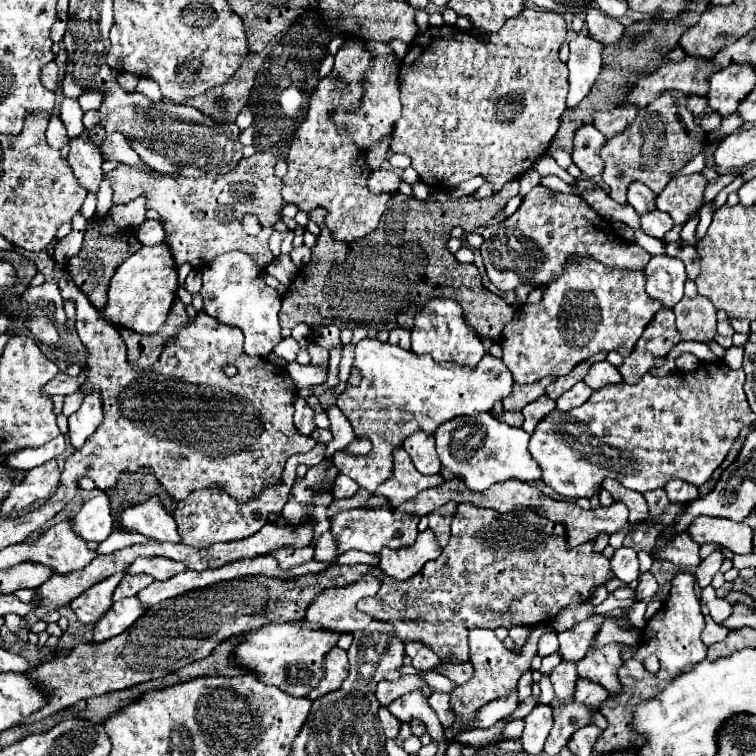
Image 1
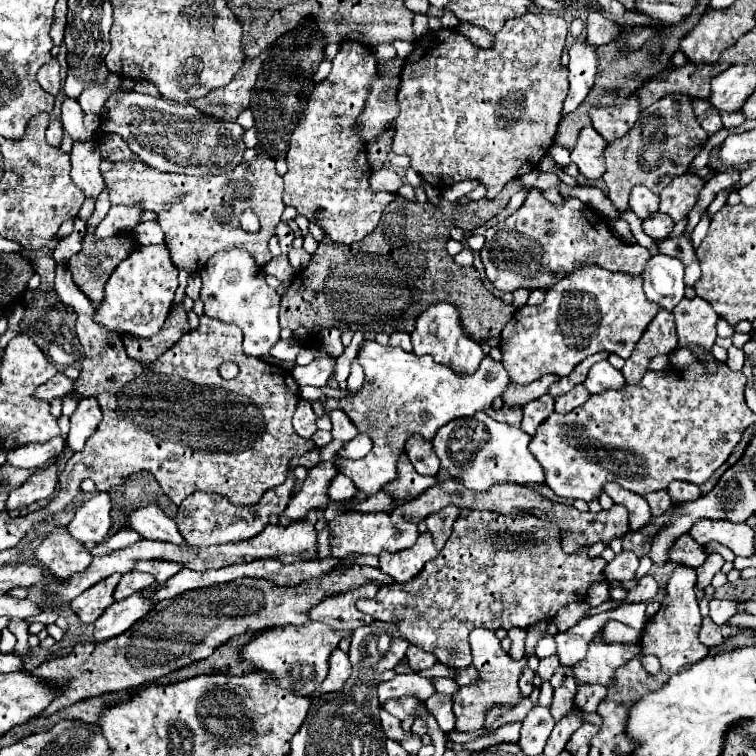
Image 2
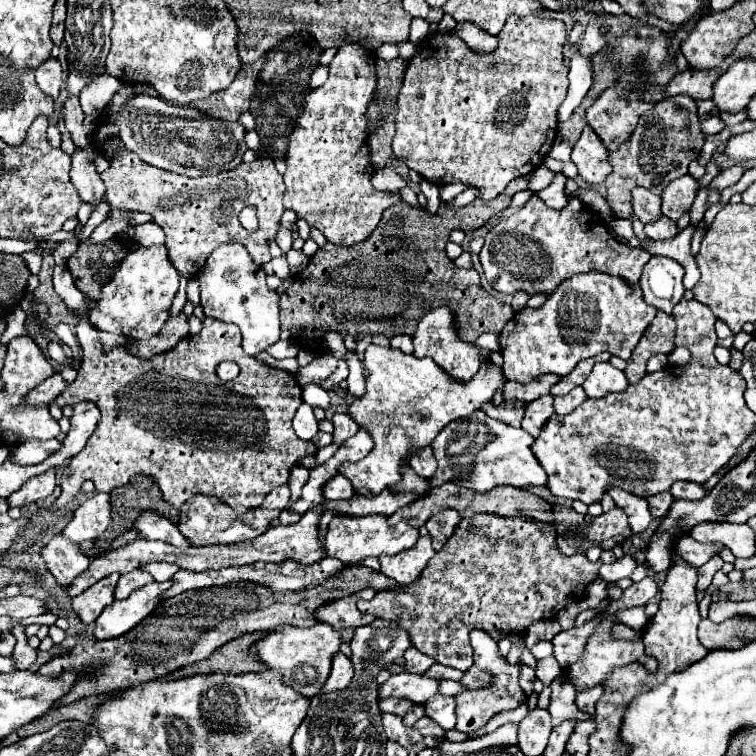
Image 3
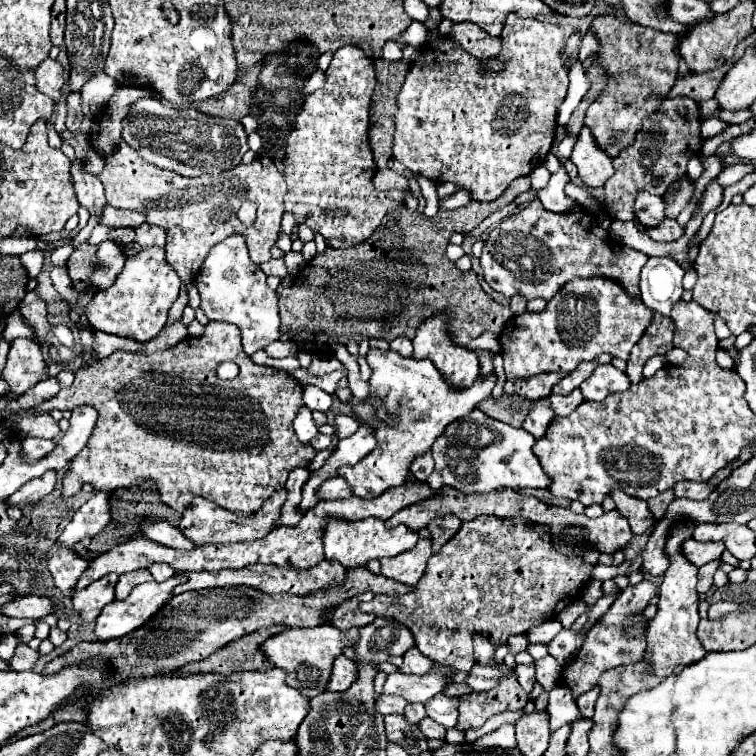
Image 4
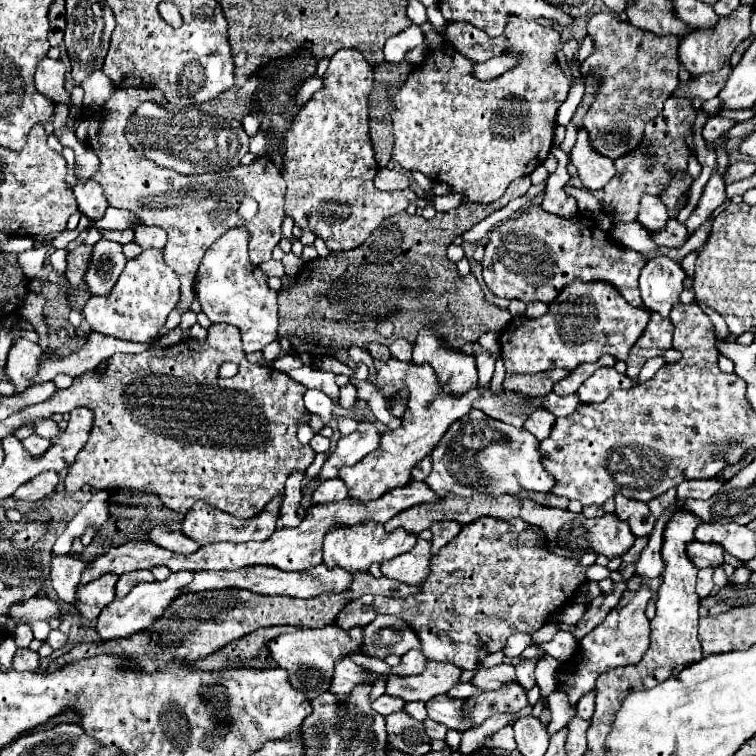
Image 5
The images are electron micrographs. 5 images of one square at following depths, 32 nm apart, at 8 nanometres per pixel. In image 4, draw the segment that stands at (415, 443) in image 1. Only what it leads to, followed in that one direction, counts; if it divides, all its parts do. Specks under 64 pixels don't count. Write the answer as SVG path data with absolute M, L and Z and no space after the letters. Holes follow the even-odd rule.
M426 452L424 456L416 458L416 460L412 462L412 468L410 468L410 472L416 476L416 480L422 480L422 482L432 474L432 470L434 470L432 452Z

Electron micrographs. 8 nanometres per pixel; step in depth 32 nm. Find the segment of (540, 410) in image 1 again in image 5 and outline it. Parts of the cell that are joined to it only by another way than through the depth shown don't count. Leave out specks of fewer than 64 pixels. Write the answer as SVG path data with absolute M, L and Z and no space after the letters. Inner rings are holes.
M538 408L524 424L524 428L528 432L532 432L538 440L546 440L550 436L550 430L552 430L552 424L556 422L556 416L544 408Z

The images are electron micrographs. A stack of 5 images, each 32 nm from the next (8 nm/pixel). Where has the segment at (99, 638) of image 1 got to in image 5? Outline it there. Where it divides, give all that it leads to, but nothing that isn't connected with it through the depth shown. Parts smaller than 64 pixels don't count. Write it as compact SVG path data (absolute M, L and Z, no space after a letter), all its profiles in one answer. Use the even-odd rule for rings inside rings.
M184 570L184 572L170 574L164 582L150 582L150 584L144 582L144 584L134 586L126 598L116 598L116 602L108 604L102 610L102 614L98 616L96 632L100 634L102 640L116 640L116 638L128 638L140 630L150 630L154 622L158 620L158 616L164 614L168 604L172 604L172 600L182 596L182 588L192 582L192 576L194 572Z

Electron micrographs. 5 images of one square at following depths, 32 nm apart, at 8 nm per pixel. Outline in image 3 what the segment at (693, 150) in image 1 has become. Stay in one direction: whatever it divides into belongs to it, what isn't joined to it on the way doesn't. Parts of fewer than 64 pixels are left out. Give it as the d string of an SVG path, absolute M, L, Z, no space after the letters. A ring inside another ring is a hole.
M672 98L660 100L650 112L640 118L638 128L632 138L620 144L618 150L610 152L612 174L606 178L606 200L614 218L630 218L632 216L632 190L642 186L650 192L660 194L676 176L688 174L688 162L700 156L704 146L704 134L700 130L700 120L688 108L672 106Z

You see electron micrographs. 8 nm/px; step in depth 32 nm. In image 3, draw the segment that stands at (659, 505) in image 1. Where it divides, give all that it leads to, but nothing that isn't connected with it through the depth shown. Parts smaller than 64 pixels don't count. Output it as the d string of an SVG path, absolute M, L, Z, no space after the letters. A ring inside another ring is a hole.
M662 492L662 494L656 494L656 496L650 496L648 498L648 504L650 504L650 512L652 516L664 516L672 504L672 494L670 492Z

